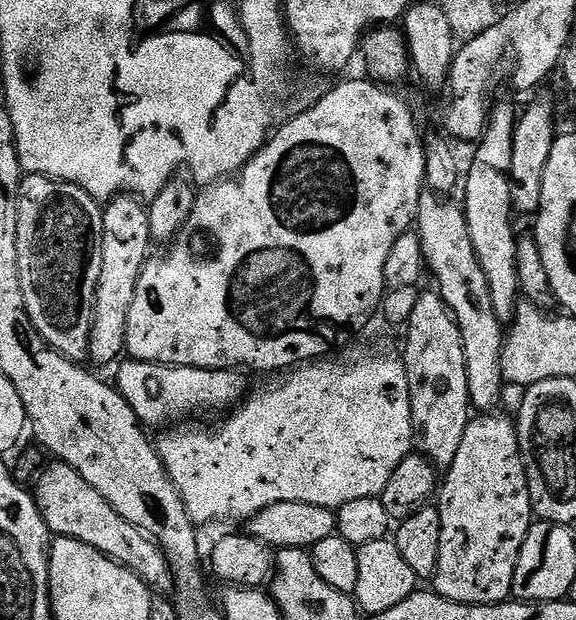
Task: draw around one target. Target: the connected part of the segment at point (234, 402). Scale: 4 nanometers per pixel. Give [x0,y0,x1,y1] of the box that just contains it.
[116,360,248,428]

